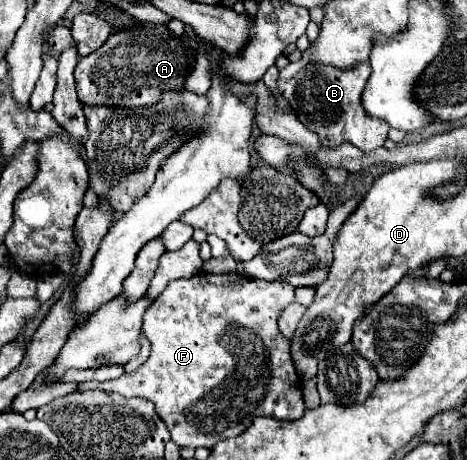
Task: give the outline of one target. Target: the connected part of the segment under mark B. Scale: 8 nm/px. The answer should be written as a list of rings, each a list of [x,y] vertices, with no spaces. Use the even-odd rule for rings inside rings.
[[[309,62],[291,80],[277,80],[277,88],[287,98],[297,118],[311,132],[319,134],[323,146],[335,148],[343,142],[351,142],[359,150],[371,152],[373,148],[383,146],[383,142],[387,140],[389,126],[381,118],[367,116],[367,112],[363,110],[361,92],[369,80],[369,74],[371,74],[369,62],[361,62],[351,70],[335,70],[333,66],[327,66],[327,64]],[[327,116],[333,116],[333,118],[327,118]]]

